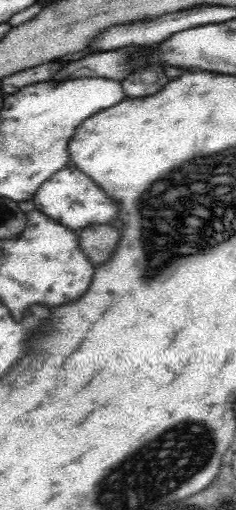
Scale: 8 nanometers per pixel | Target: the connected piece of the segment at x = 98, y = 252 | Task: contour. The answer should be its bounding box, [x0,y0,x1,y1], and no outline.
[78,225,120,265]

